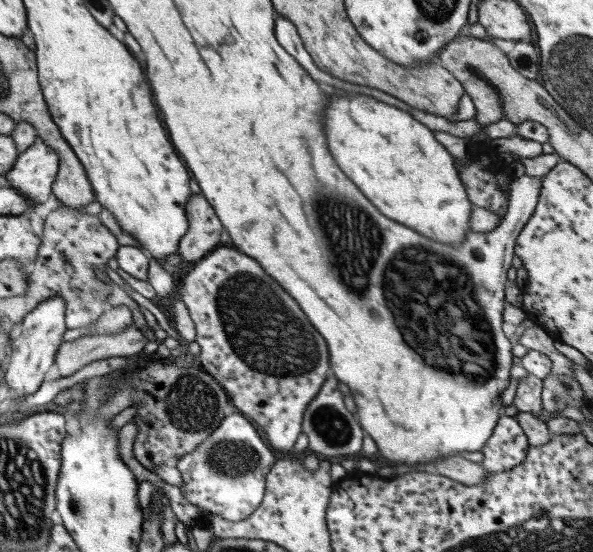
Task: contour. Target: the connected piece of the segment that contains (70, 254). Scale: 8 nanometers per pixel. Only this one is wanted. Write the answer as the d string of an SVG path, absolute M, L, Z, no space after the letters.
M60 205L48 212L43 219L43 234L35 261L27 268L27 291L24 299L26 312L52 295L60 295L64 301L64 322L67 329L82 328L104 313L108 306L106 298L109 286L96 278L94 268L101 271L113 259L117 250L116 238L100 223L97 215L89 215Z

